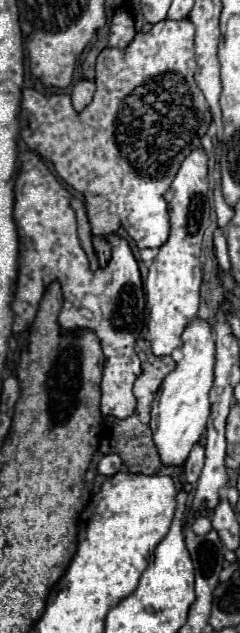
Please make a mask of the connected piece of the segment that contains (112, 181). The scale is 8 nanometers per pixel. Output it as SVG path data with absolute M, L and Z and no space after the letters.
M164 19L160 23L156 23L148 33L136 33L134 39L130 41L130 45L126 45L124 49L120 47L106 47L98 59L96 59L96 93L92 97L92 103L88 107L82 109L82 113L76 113L72 103L70 103L70 95L66 93L52 93L52 95L42 95L34 89L24 89L22 91L22 113L20 113L20 135L22 139L28 143L28 147L32 151L36 151L42 159L48 159L54 163L56 173L68 183L72 185L76 191L80 191L86 197L86 211L88 211L88 219L92 225L92 233L94 233L94 249L98 255L100 265L104 267L110 261L110 245L106 243L104 235L118 231L120 227L136 241L136 245L140 249L144 247L152 247L158 249L160 245L166 243L168 239L168 203L164 199L164 193L168 191L172 179L176 177L180 163L188 157L188 153L196 147L200 147L200 135L198 135L198 127L208 127L210 123L210 115L208 115L208 103L202 95L202 91L198 89L198 85L194 83L194 71L196 71L196 59L194 59L194 25L188 19L182 21L170 21Z

